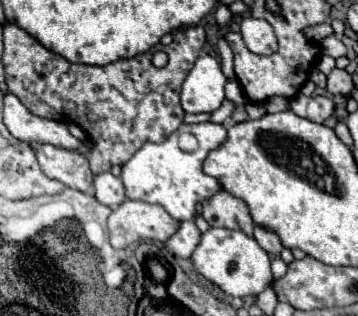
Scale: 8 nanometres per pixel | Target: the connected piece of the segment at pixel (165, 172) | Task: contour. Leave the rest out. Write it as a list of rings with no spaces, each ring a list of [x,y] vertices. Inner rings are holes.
[[[213,122],[181,124],[181,128],[175,130],[165,142],[143,144],[141,150],[137,150],[133,158],[127,164],[123,164],[123,170],[121,170],[121,180],[125,184],[127,198],[161,204],[167,210],[167,214],[175,218],[177,222],[193,220],[197,214],[199,202],[203,198],[211,198],[211,194],[215,194],[221,188],[219,182],[215,182],[215,178],[203,174],[201,166],[203,166],[205,156],[215,146],[219,146],[219,142],[223,142],[225,136],[227,136],[227,130],[221,124],[213,124]],[[183,132],[189,132],[199,140],[199,148],[195,152],[183,152],[179,148],[177,140],[179,140],[179,134]]]

